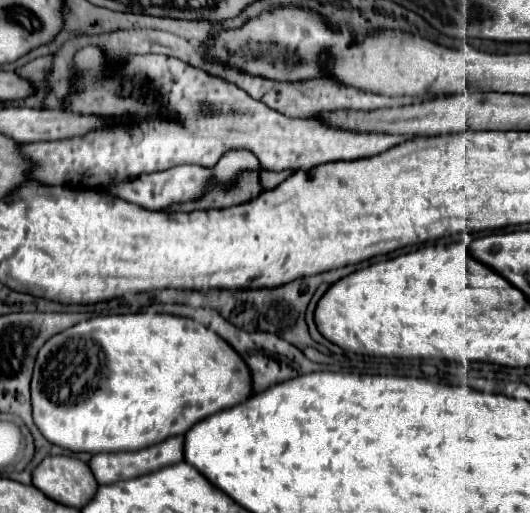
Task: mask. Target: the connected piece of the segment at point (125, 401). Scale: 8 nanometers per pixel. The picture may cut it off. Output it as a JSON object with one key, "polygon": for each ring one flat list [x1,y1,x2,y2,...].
{"polygon":[[147,312,97,316,55,334,41,346,31,378,33,422,39,432,51,444,89,454,153,446,169,436,185,434,193,424,243,402,249,394,249,368,223,338,197,320]]}

